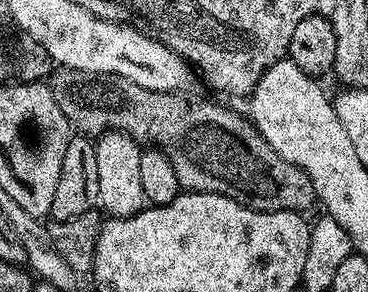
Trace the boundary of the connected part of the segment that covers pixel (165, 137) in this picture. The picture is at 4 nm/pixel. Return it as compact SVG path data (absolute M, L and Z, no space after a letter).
M62 68L55 71L52 76L52 87L54 97L60 106L60 110L64 110L64 114L69 118L71 125L79 133L85 134L91 138L97 138L104 132L111 130L115 132L127 132L133 140L137 140L143 146L153 146L158 148L167 158L168 162L172 162L172 170L176 170L176 178L178 179L179 189L188 192L207 192L208 194L220 194L232 198L236 202L240 202L244 206L248 206L257 212L296 212L299 214L309 213L310 207L315 207L316 197L314 195L314 187L308 178L308 174L303 168L297 168L292 162L288 162L284 158L280 158L280 154L276 154L276 150L272 150L272 146L268 146L268 142L259 134L258 129L245 115L242 116L238 112L233 112L230 108L225 108L222 104L213 104L210 100L185 100L185 95L175 94L173 92L153 92L152 90L144 90L144 86L136 86L136 82L128 82L122 76L99 76L97 74L83 74L74 72L70 68Z

